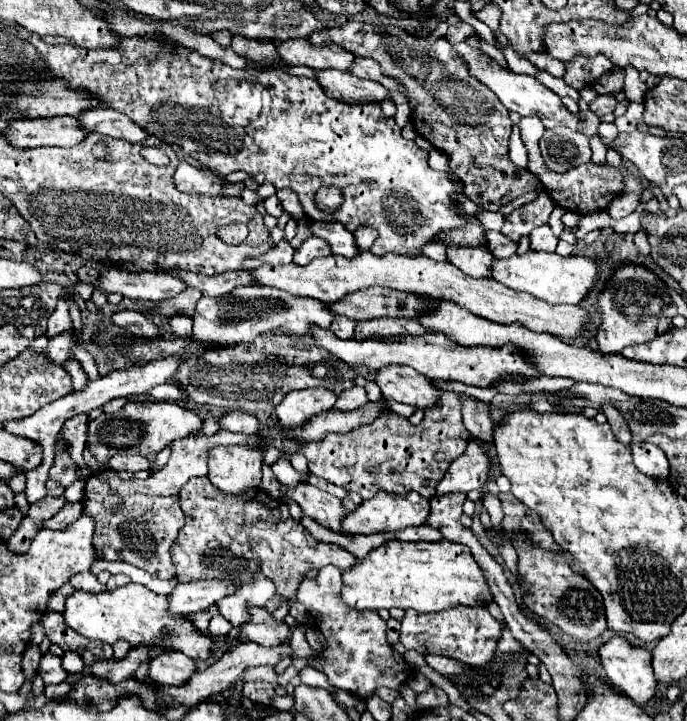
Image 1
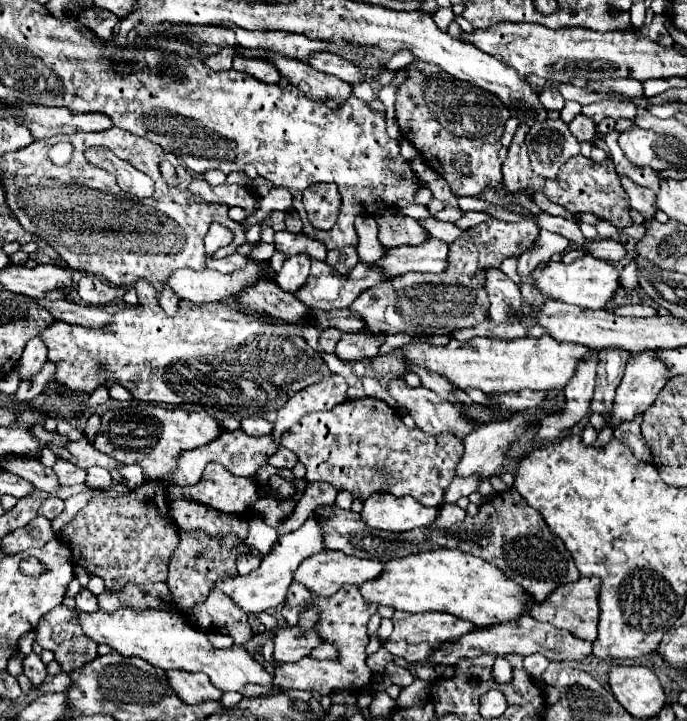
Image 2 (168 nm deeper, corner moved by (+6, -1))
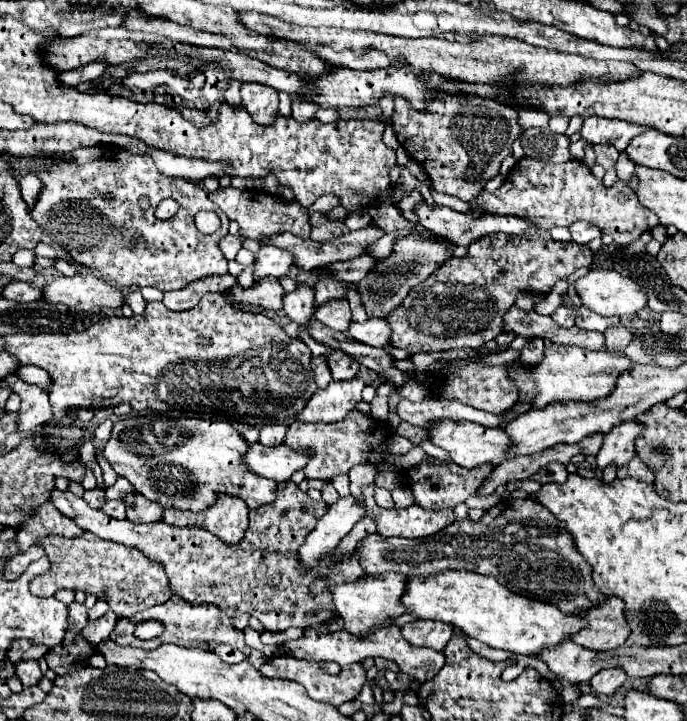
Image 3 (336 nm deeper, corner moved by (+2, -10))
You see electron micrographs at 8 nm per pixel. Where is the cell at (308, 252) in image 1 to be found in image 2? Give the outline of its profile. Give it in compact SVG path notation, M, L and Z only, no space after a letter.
M295 255L293 259L287 259L283 269L275 277L275 283L287 293L297 293L307 281L309 265L311 259L307 259L307 255Z

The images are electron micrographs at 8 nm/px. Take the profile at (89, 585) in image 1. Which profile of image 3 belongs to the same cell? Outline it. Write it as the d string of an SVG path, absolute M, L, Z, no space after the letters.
M107 612L105 616L101 616L99 620L93 620L89 622L85 628L83 628L83 636L97 648L97 646L109 639L111 630L113 630L113 624L117 622L119 616L115 616L115 612Z

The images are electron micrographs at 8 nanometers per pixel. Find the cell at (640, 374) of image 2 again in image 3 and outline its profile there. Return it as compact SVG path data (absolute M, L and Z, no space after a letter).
M625 420L623 424L611 428L611 432L603 436L603 446L597 454L597 466L605 468L607 464L627 464L635 454L635 440L641 432L643 426L639 420Z

